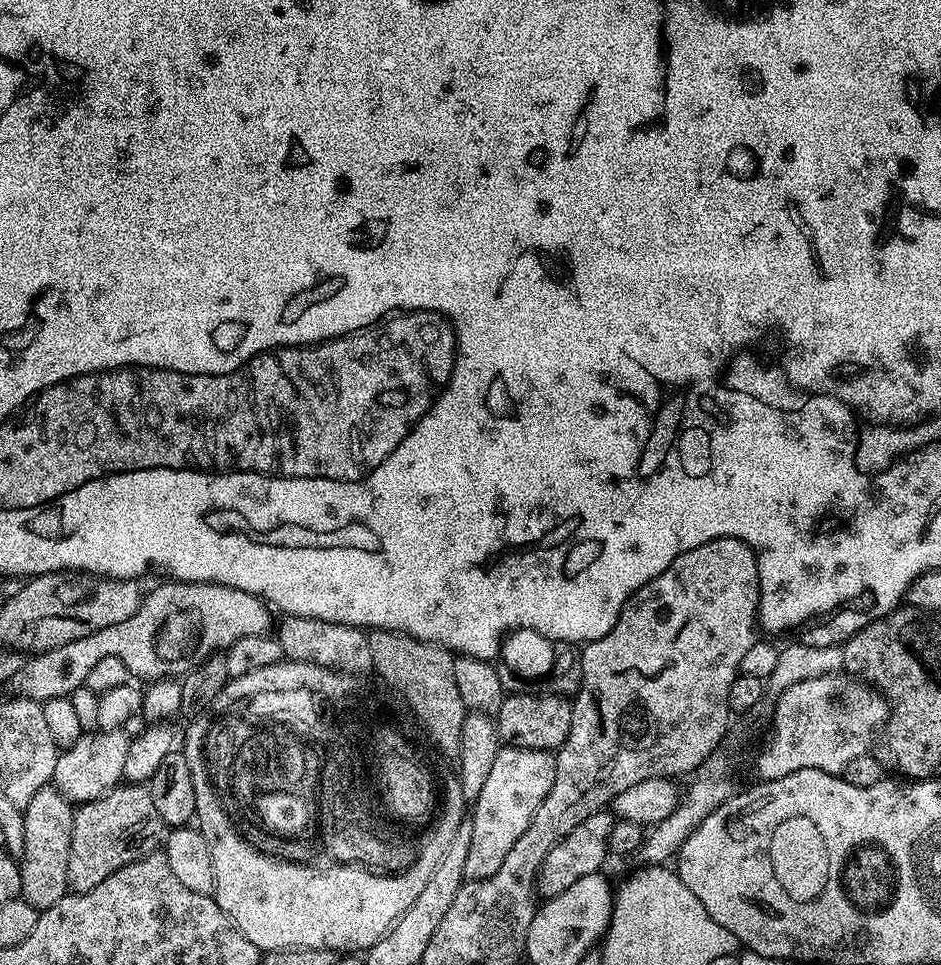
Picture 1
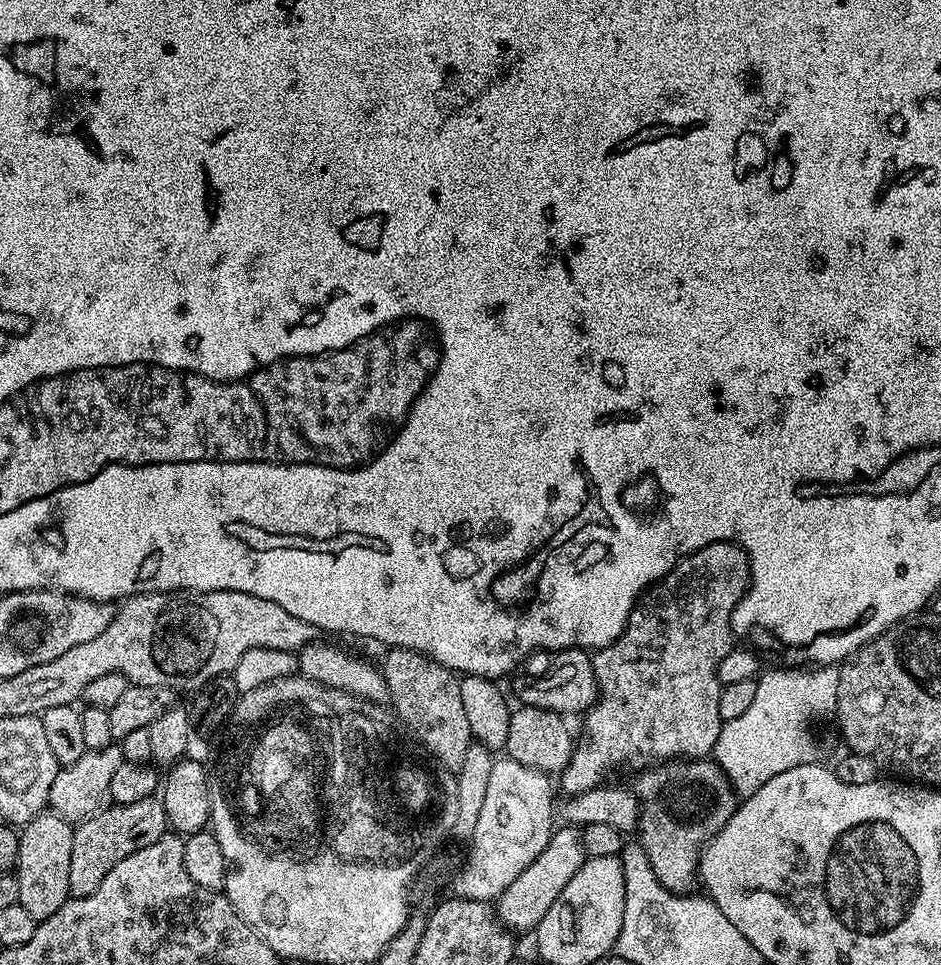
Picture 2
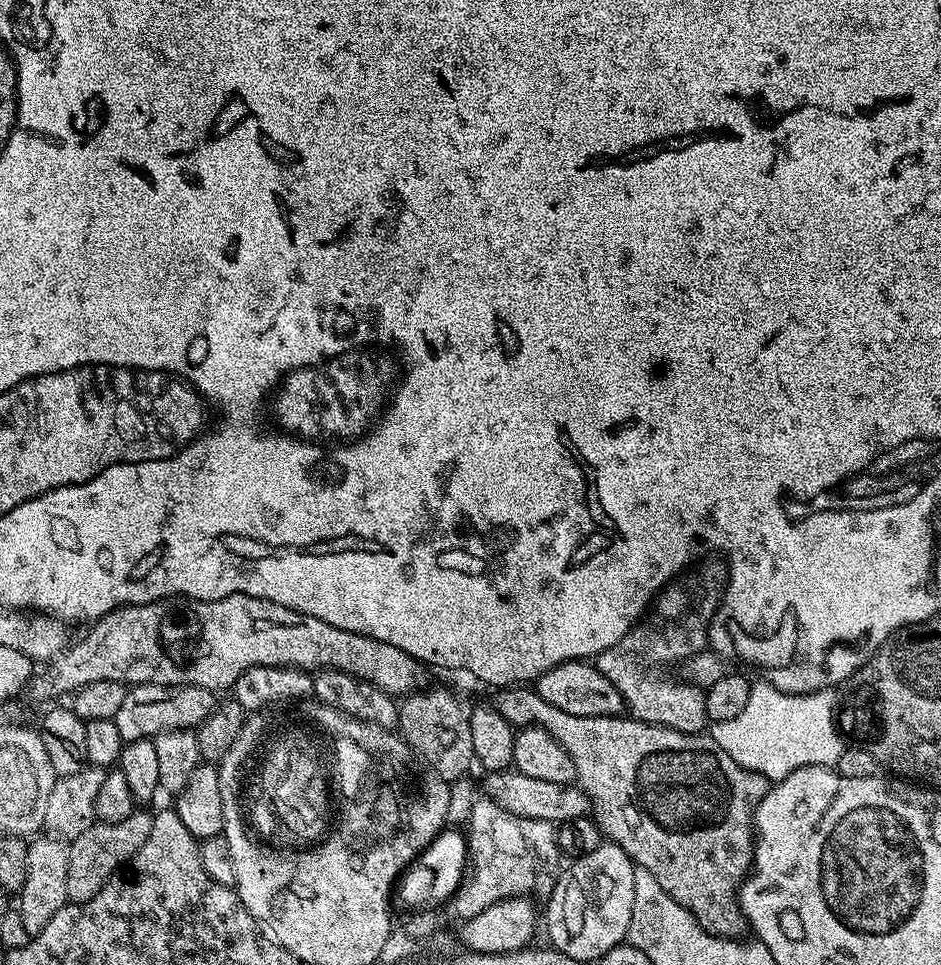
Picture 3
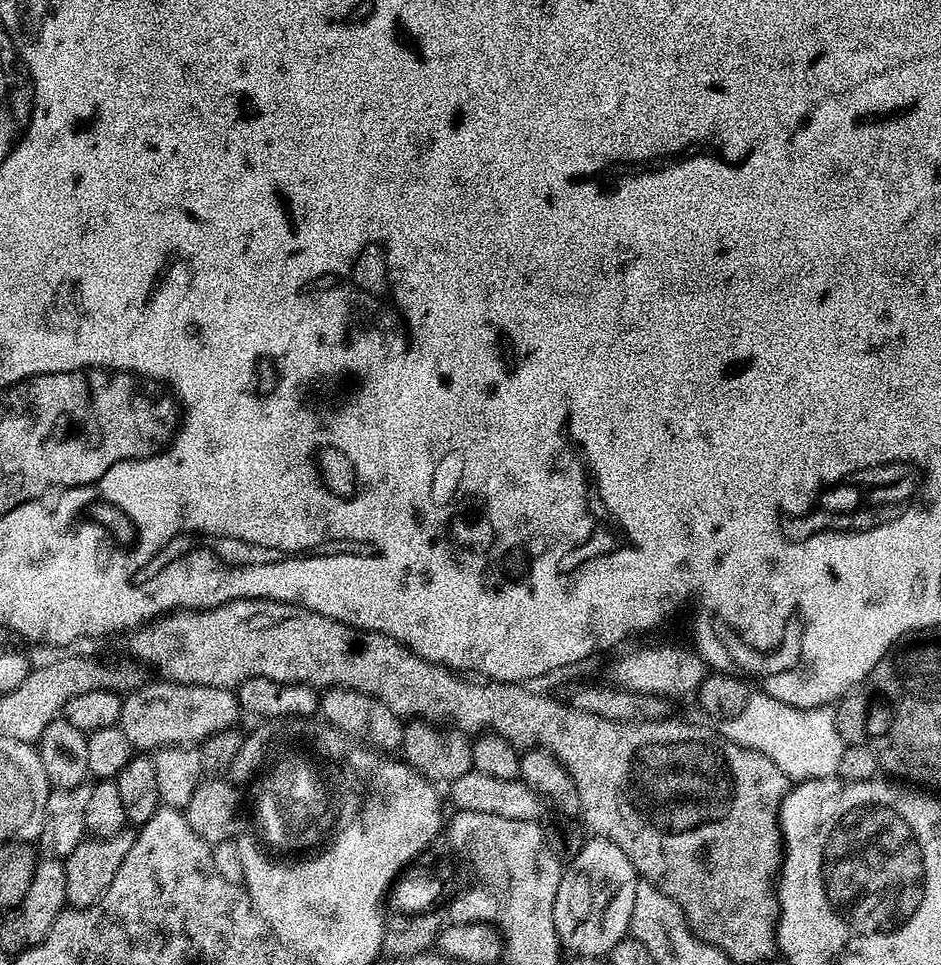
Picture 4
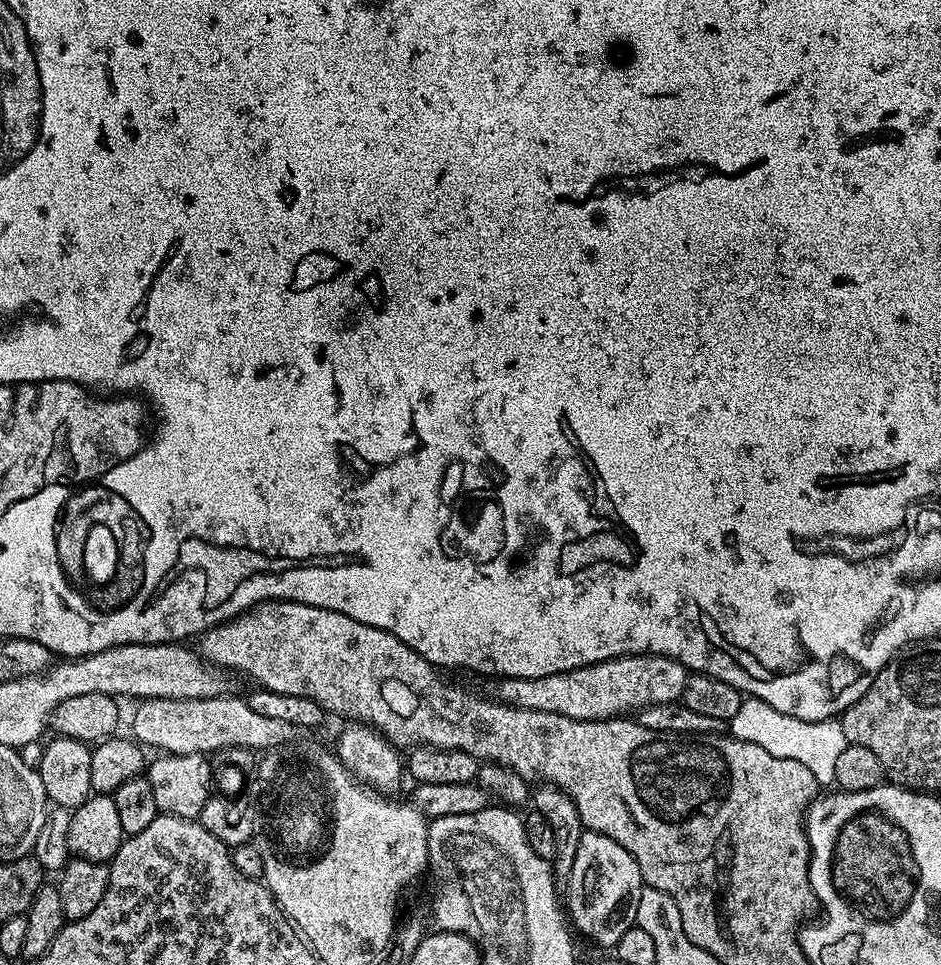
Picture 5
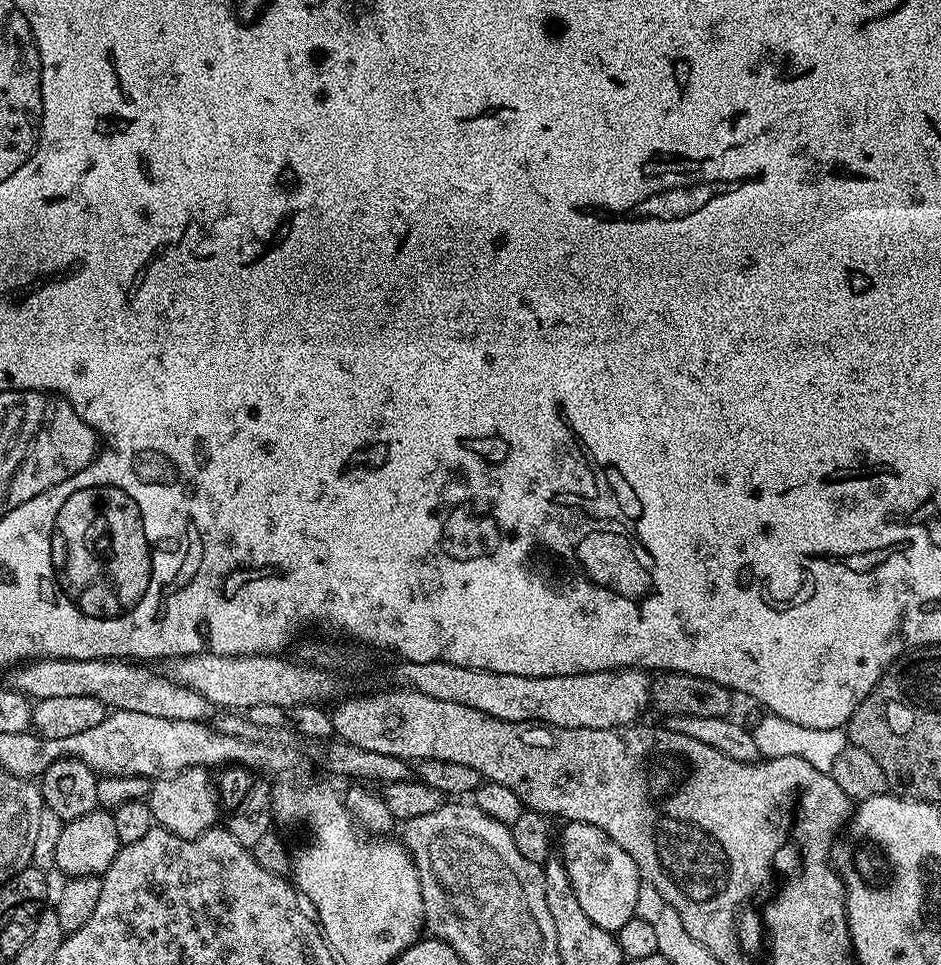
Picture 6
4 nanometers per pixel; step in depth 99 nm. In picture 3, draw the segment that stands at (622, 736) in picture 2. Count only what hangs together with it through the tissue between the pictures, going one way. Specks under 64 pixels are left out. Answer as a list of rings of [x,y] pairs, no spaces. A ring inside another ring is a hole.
[[[705,559],[699,565],[700,572],[685,571],[672,583],[664,585],[643,619],[633,624],[614,646],[595,657],[596,669],[614,682],[633,720],[697,734],[703,733],[709,723],[704,692],[683,679],[671,680],[660,669],[667,664],[679,665],[709,647],[708,625],[712,623],[712,616],[724,595],[728,566],[723,559],[708,559],[712,560]]]

